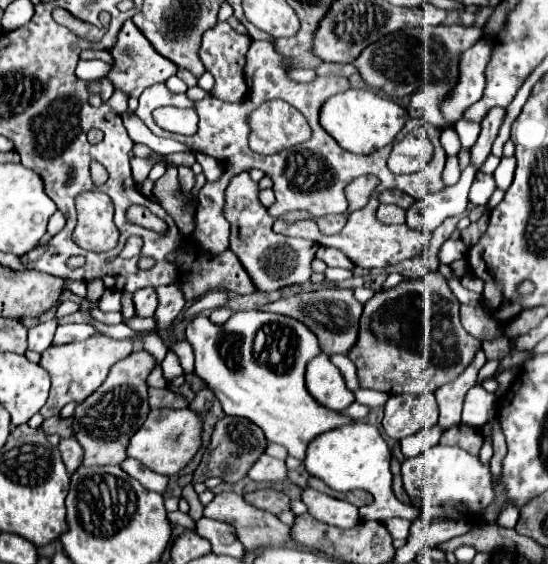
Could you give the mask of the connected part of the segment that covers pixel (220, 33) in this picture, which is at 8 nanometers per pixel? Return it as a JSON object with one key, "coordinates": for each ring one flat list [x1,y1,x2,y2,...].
{"coordinates":[[216,23,214,27,210,27,204,35,202,35,202,47,200,47,200,59,206,67,206,71,210,71,216,79,216,87,214,87,214,97,222,99,222,101,230,101,230,103,242,103,246,97,246,83,242,77,242,69,244,69,244,57,246,51,250,47,250,37,236,33,228,23]]}

